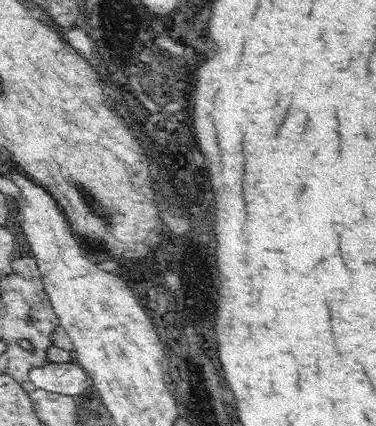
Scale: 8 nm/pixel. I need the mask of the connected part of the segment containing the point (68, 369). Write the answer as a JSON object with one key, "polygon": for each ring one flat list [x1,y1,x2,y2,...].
{"polygon":[[46,362,29,371,30,381,43,390,68,395,77,399,85,395,88,388,88,374,76,362]]}

